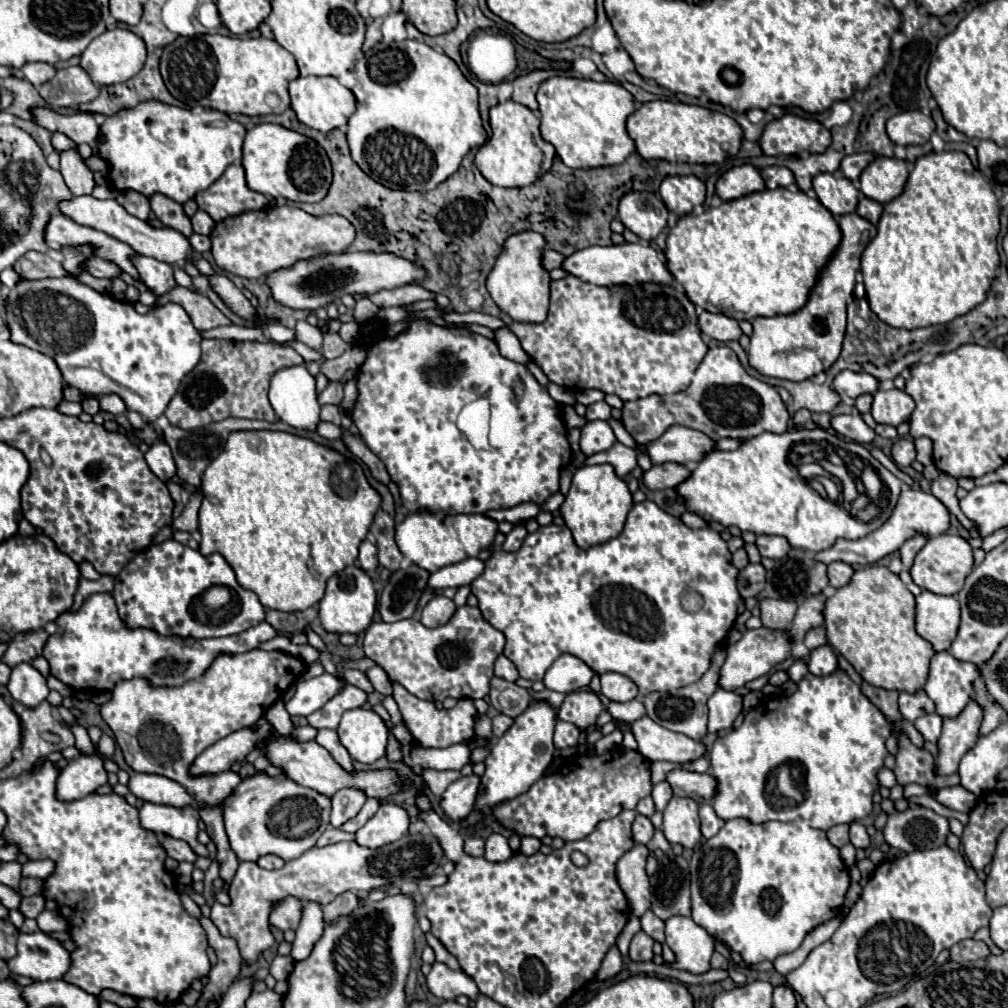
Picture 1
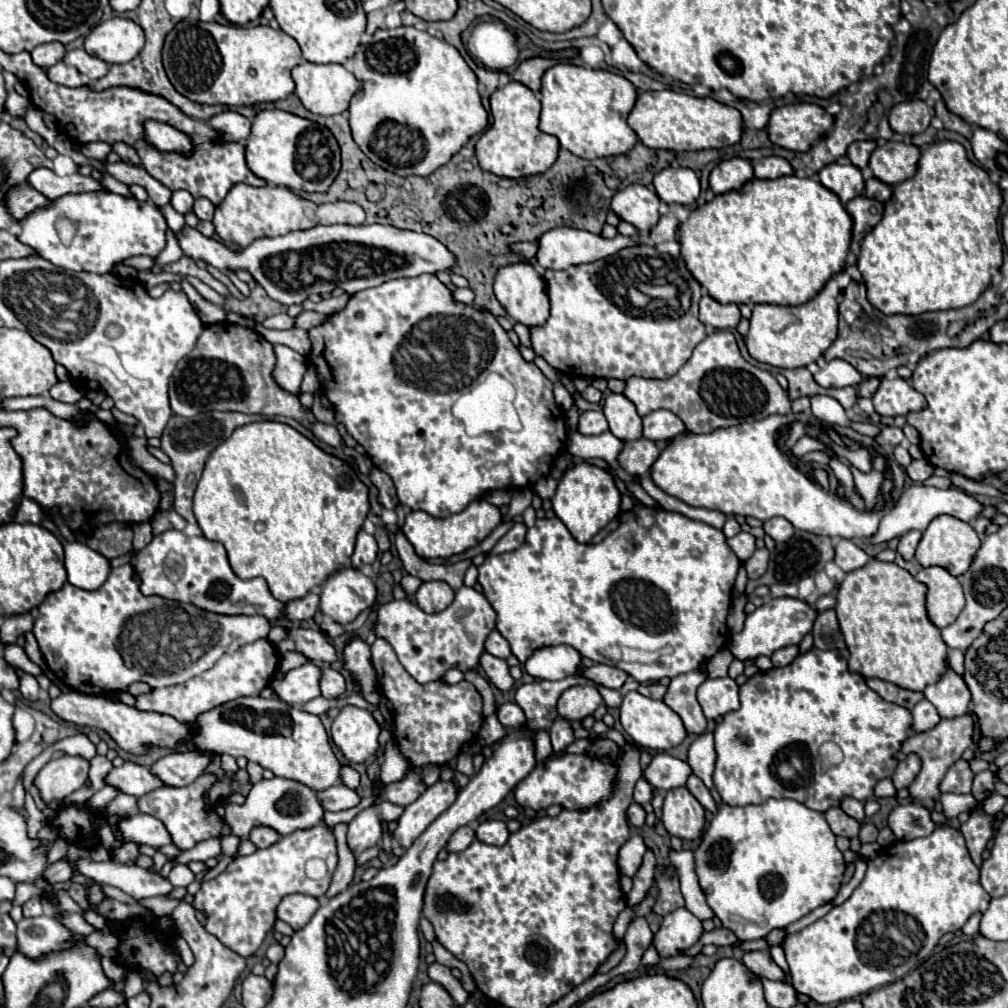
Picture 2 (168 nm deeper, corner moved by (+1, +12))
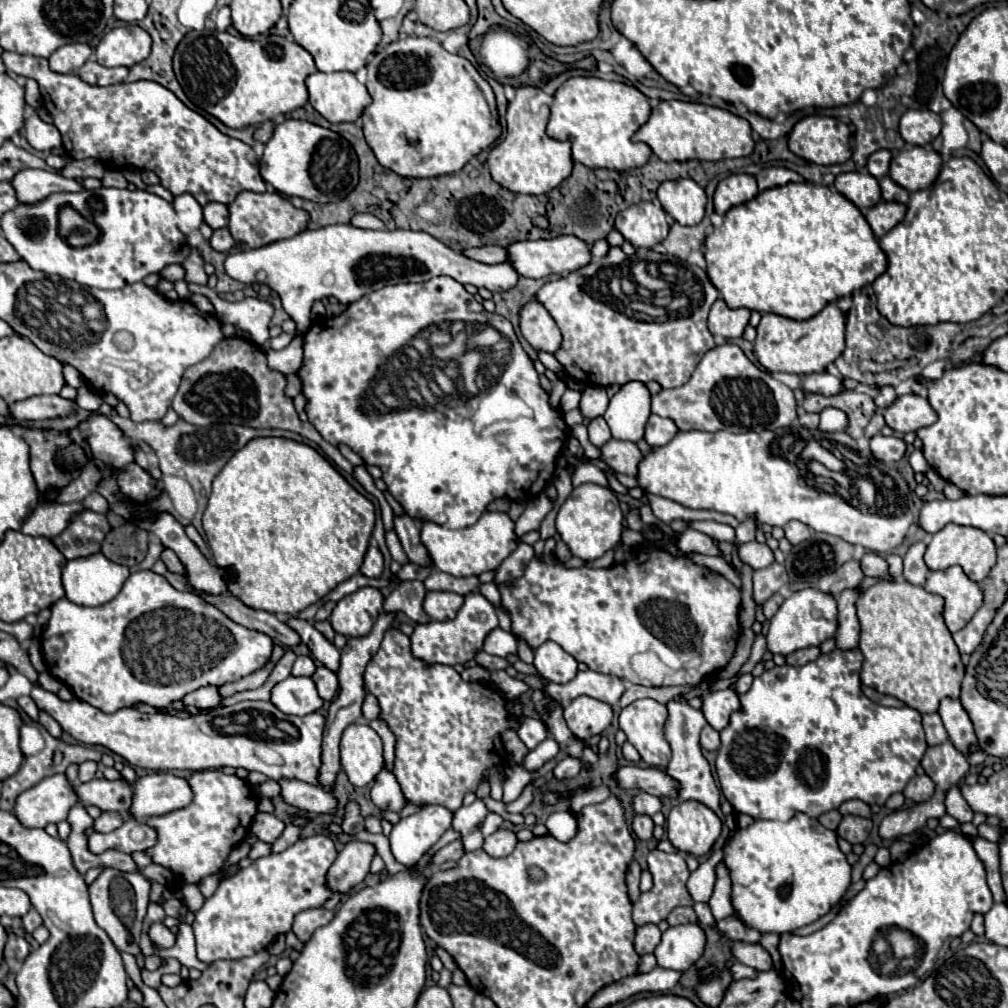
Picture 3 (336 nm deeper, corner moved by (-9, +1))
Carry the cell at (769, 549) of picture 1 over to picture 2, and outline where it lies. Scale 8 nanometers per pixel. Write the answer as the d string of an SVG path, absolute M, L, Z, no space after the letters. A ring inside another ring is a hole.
M769 518L765 524L763 524L765 532L775 540L775 542L785 542L789 540L789 536L793 536L795 528L793 524L789 524L789 520L785 518Z

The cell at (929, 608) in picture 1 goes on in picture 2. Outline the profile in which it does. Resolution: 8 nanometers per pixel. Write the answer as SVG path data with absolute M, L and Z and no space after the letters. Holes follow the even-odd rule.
M929 566L921 568L915 578L923 584L927 584L927 612L931 622L937 628L945 628L953 624L953 620L959 616L959 612L965 606L963 588L959 584L959 578L949 574L941 566Z

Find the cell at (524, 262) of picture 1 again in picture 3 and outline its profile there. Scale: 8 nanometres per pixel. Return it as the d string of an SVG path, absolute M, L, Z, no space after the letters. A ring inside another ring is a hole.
M531 299L519 311L519 327L523 337L537 351L555 353L561 345L561 331L549 311L537 301Z

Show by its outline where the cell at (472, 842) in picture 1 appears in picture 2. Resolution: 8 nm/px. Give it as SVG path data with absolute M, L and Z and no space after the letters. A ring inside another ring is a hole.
M461 826L451 834L445 848L447 852L463 852L473 840L475 840L475 830L471 826Z

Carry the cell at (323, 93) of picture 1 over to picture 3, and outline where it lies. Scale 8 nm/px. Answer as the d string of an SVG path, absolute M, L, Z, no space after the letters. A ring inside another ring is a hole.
M313 73L305 81L309 103L329 123L357 121L363 109L371 103L365 85L353 73Z

